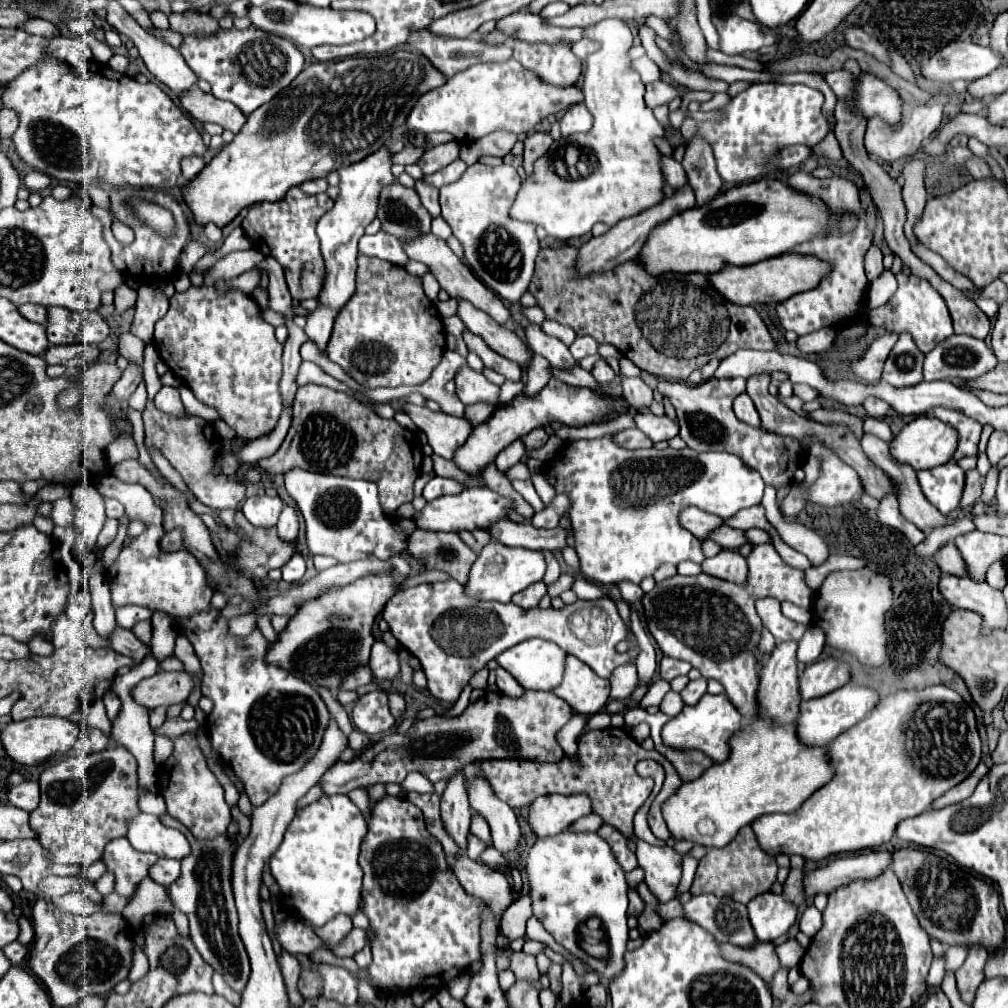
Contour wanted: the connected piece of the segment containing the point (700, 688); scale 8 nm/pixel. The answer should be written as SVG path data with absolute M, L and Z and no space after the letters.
M699 677L695 681L689 681L689 685L681 691L681 697L683 697L685 705L695 705L703 697L705 691L707 691L707 679Z

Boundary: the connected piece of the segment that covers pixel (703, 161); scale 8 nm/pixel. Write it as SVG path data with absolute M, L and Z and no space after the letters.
M691 139L681 165L687 173L687 181L695 189L697 205L707 205L719 195L723 179L717 175L709 143L705 143L703 139Z

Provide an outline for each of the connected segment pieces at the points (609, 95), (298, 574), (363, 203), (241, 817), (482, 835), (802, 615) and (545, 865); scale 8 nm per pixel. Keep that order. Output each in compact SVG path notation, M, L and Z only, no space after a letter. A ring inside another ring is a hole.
M603 19L585 27L583 37L599 43L599 49L585 59L581 85L583 103L595 123L587 133L559 141L547 155L533 163L533 173L523 181L517 203L513 203L509 213L517 221L541 225L555 239L581 237L589 233L595 223L613 227L621 219L639 215L663 199L663 175L653 139L665 137L667 131L645 105L645 85L639 73L631 69L629 49L633 47L633 33L621 19ZM575 141L589 151L577 151L577 161L567 163L565 155L569 149L575 149ZM591 155L595 155L595 165L589 165ZM555 163L563 163L569 173L563 183L557 183Z
M295 553L295 555L281 567L281 571L283 571L283 581L287 581L287 583L301 581L301 577L305 575L305 559L303 559L303 555Z
M387 143L369 155L367 159L341 167L339 169L339 197L335 199L335 205L329 213L325 213L317 223L317 235L321 239L321 251L325 259L325 283L323 291L319 295L321 307L309 313L305 333L311 341L315 341L321 349L325 349L333 321L337 315L337 309L341 309L353 295L355 295L355 269L357 269L357 243L365 235L365 227L375 219L377 213L377 195L385 183L393 183L391 175L391 153L387 151Z
M235 805L231 808L231 815L232 819L239 826L240 836L244 839L245 837L247 837L250 831L250 819L240 811L238 805Z
M475 815L475 817L471 819L471 833L473 833L473 835L477 835L483 843L489 843L487 847L491 847L491 833L489 833L489 825L487 825L487 821L485 821L483 817Z
M782 602L781 611L786 617L797 623L809 625L812 622L810 610L797 607L790 602Z
M561 831L553 837L537 837L525 859L527 885L533 915L543 923L543 927L555 937L559 945L563 945L569 953L583 959L591 969L595 969L601 977L611 979L623 967L623 953L629 939L627 927L627 877L615 859L611 845L593 831ZM589 919L601 919L601 927L605 931L605 941L609 945L609 955L605 959L597 959L587 955L579 947L577 931Z

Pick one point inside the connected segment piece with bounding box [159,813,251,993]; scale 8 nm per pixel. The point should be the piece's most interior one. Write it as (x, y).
(203, 892)

